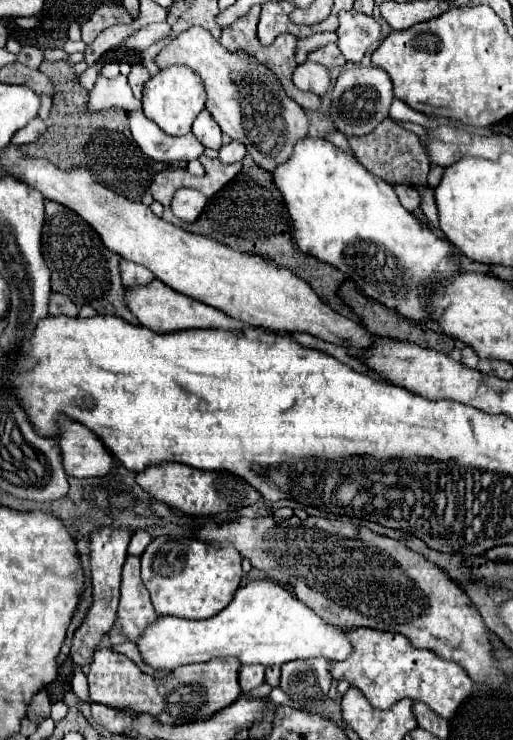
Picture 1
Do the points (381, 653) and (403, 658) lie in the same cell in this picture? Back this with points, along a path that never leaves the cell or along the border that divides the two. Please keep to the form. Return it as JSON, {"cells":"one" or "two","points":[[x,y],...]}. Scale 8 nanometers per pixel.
{"cells":"one","points":[[392,650]]}

